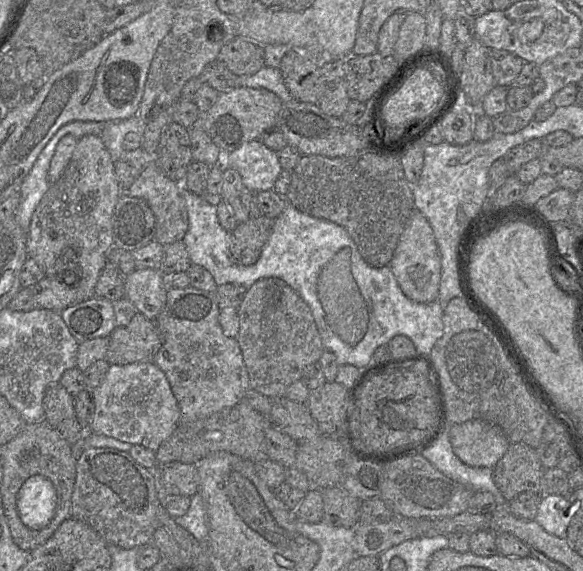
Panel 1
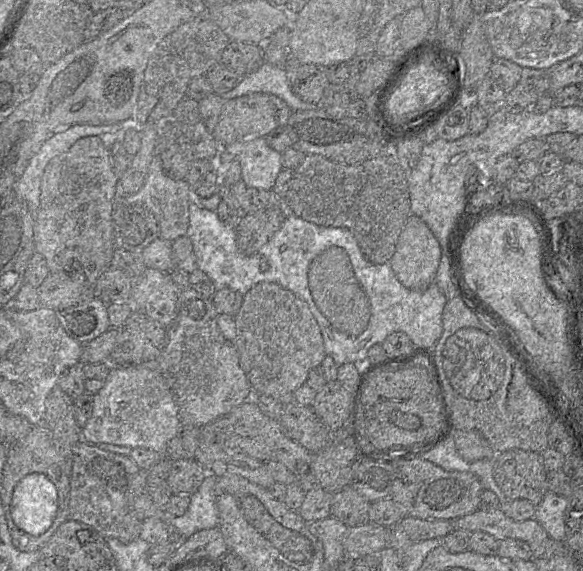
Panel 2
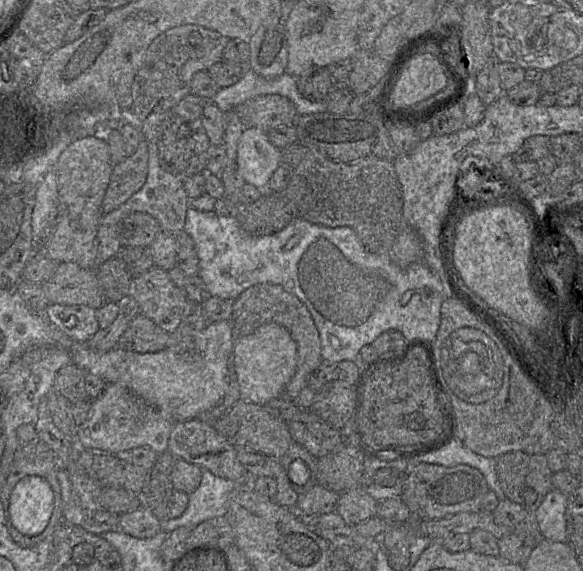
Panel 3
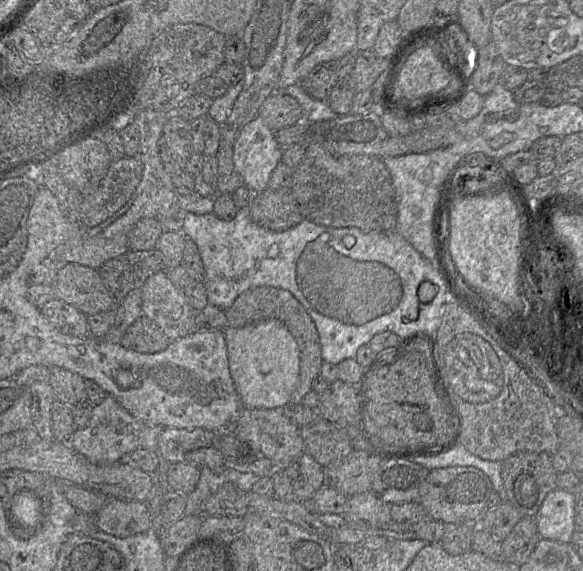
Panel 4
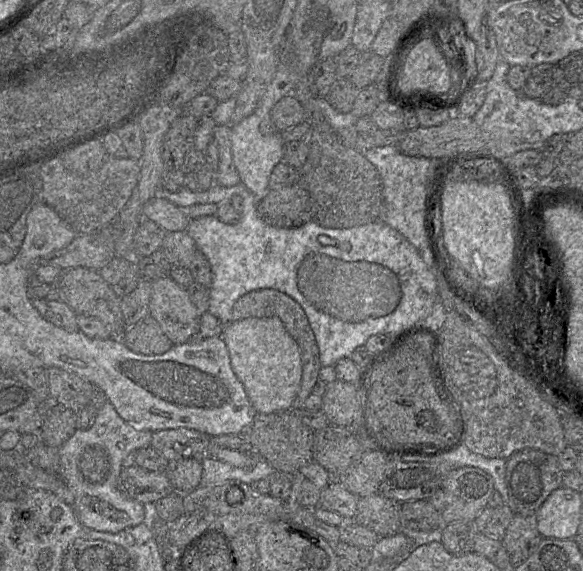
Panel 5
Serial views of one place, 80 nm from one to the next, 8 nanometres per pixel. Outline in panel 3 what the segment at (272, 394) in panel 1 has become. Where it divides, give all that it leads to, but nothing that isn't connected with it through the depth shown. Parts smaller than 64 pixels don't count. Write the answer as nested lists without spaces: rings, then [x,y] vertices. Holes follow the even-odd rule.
[[[257,284],[246,289],[234,301],[229,321],[233,329],[234,342],[238,338],[252,334],[260,326],[268,323],[280,324],[289,331],[297,345],[297,364],[295,373],[281,397],[296,401],[300,391],[307,386],[308,377],[322,362],[319,332],[307,307],[297,296],[286,291],[280,285]]]

